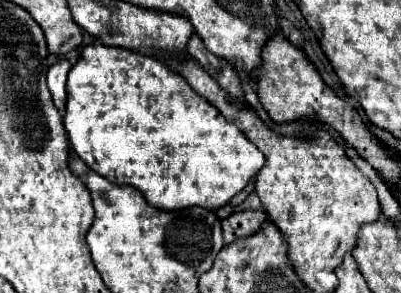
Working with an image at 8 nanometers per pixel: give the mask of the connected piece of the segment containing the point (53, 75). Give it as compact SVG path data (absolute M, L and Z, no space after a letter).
M62 59L58 63L54 63L48 69L48 89L52 93L52 101L58 107L60 113L64 113L64 103L66 103L66 75L70 71L70 61Z

